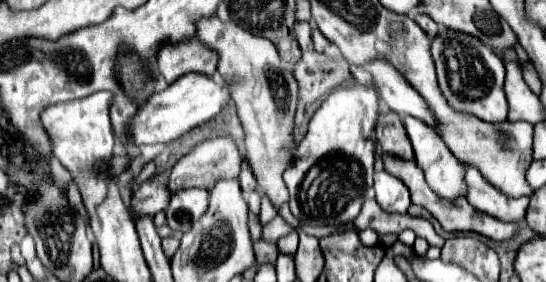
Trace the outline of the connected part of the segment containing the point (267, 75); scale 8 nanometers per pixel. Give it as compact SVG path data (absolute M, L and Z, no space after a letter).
M217 16L203 18L197 22L197 38L217 52L217 72L223 80L235 82L231 96L237 104L237 114L245 130L245 162L255 174L263 196L279 210L287 200L287 188L283 184L283 172L293 164L295 158L295 112L297 112L297 80L293 78L291 66L279 60L275 44L271 40L245 32L235 22L221 22Z

